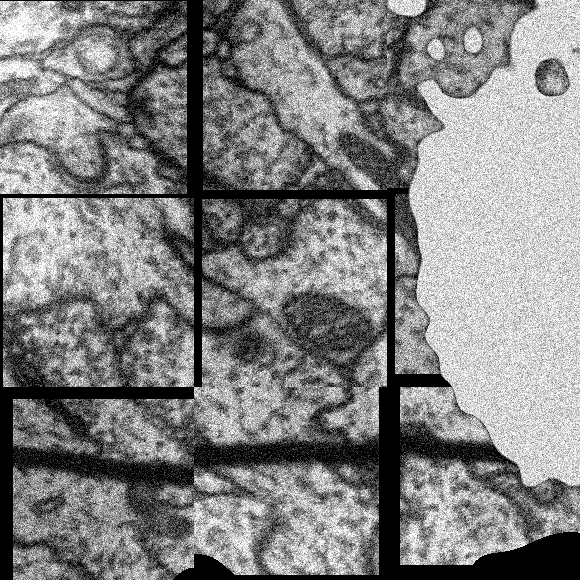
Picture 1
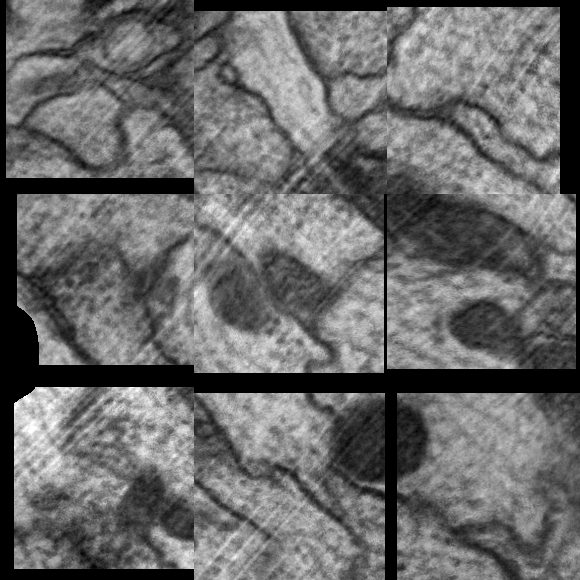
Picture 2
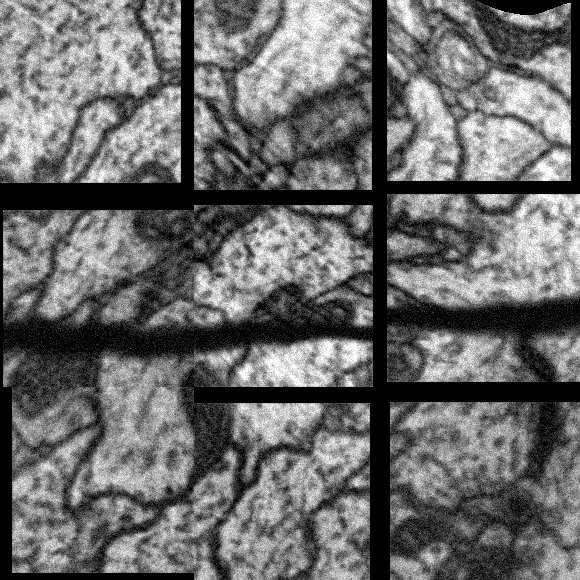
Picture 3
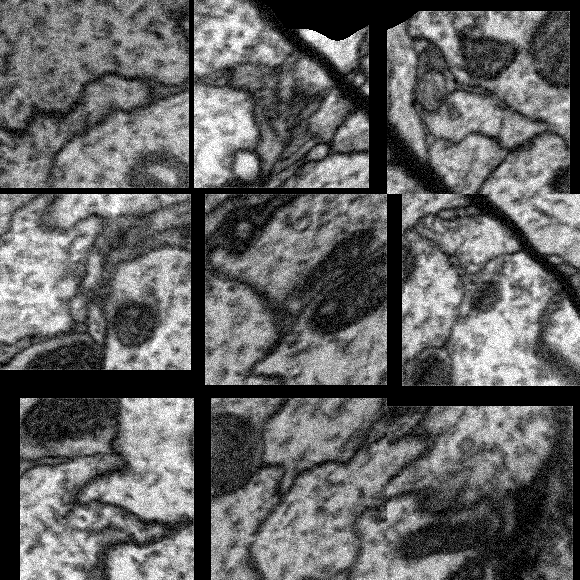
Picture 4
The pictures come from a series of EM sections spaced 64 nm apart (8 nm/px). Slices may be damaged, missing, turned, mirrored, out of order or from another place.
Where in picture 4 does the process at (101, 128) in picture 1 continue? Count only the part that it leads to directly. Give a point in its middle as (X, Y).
(459, 174)

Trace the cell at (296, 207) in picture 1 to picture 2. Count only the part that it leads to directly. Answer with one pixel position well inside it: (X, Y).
(216, 191)

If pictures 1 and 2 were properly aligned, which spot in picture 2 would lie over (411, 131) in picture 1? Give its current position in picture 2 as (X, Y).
(391, 141)

